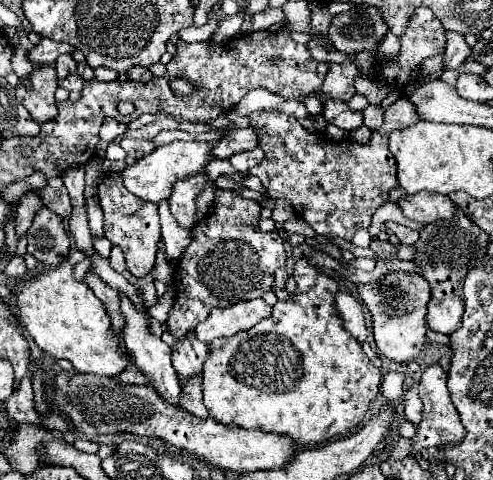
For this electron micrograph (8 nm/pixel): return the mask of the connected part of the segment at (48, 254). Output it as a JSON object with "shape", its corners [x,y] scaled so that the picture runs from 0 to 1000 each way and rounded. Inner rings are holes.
{"shape":[[[83,431],[67,465],[55,481],[55,527],[75,544],[116,556],[140,531],[140,494],[132,485],[132,469],[124,469],[124,452]]]}

